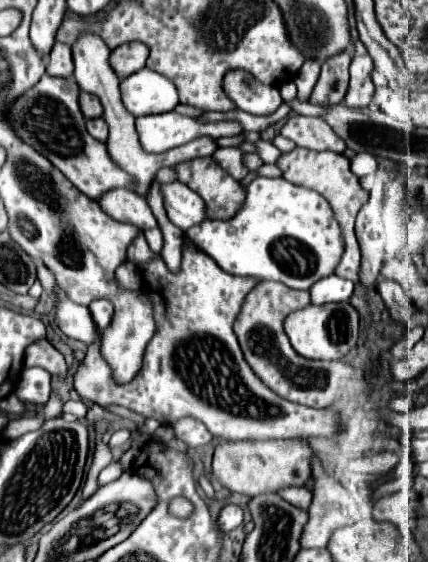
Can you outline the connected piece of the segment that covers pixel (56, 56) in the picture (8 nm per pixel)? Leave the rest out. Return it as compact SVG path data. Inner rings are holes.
M56 42L50 56L48 56L48 64L46 64L46 72L50 76L72 76L74 64L72 64L72 50L68 44Z

